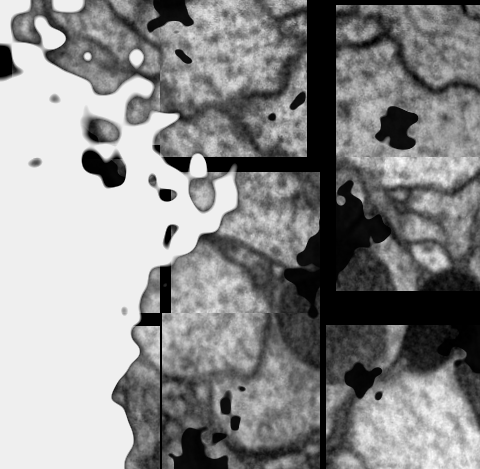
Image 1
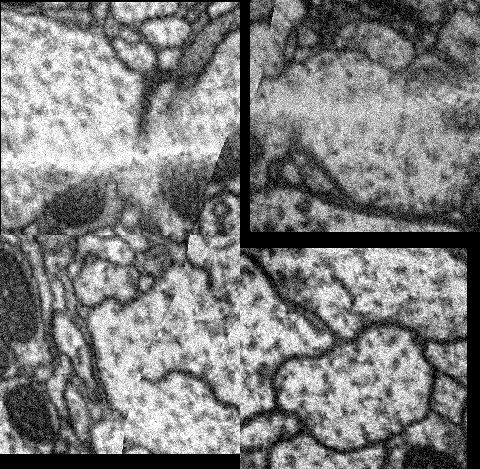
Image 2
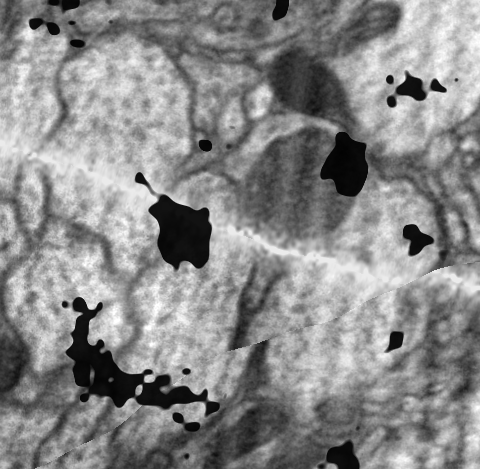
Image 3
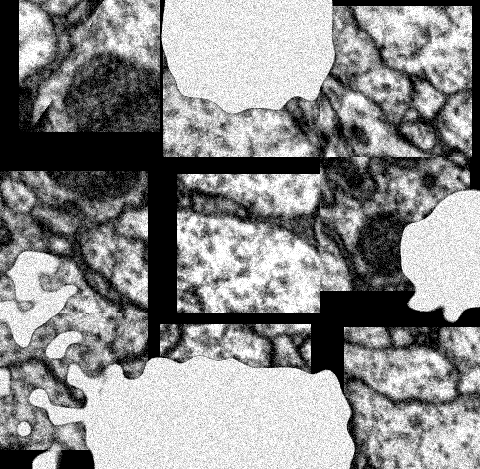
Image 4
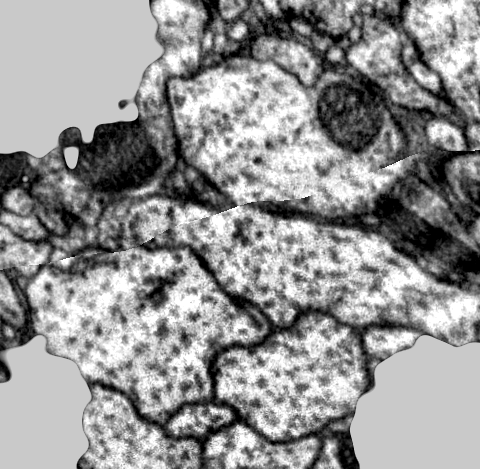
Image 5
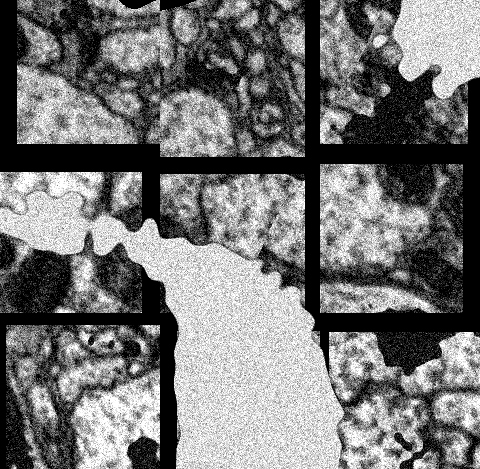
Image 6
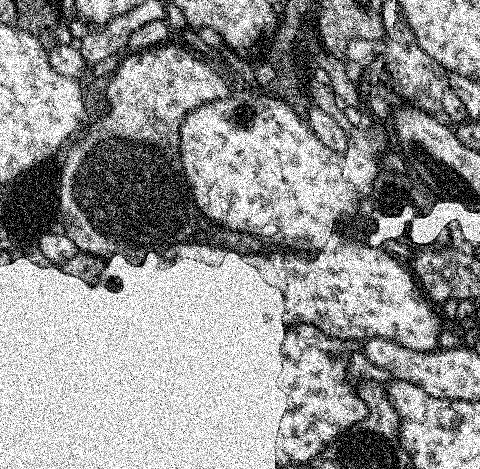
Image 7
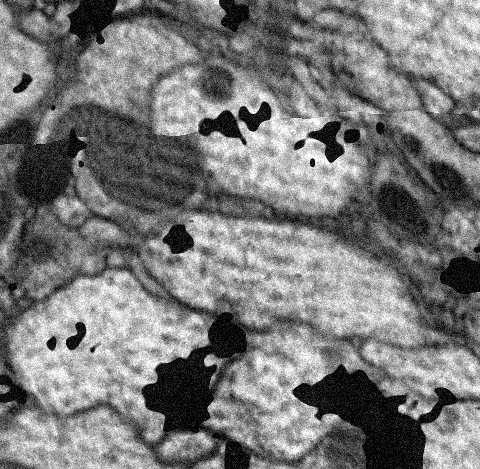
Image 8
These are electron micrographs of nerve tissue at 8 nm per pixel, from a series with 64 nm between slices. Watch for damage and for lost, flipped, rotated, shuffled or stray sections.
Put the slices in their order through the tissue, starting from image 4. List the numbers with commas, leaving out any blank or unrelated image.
4, 8, 7, 3, 1, 6, 5, 2

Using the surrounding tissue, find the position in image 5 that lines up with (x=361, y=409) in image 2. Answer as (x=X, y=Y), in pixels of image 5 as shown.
(x=302, y=399)

